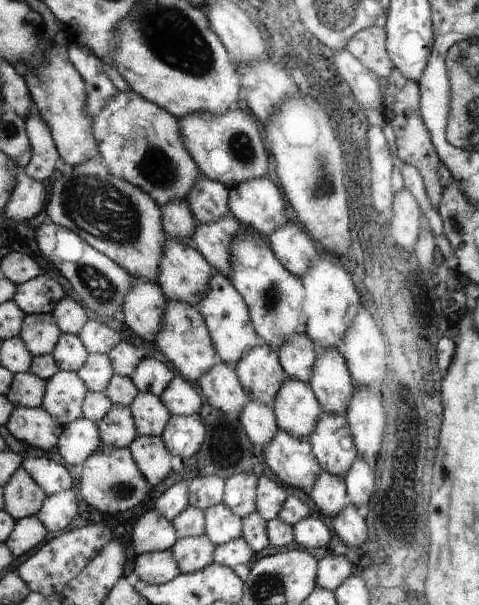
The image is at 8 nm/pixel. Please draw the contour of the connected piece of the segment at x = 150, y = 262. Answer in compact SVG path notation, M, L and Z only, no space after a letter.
M88 161L82 167L73 167L72 173L63 173L53 184L47 206L51 219L62 227L79 233L93 245L123 266L134 279L142 277L156 282L161 275L161 260L165 257L165 233L160 206L133 182L116 178L106 161Z

